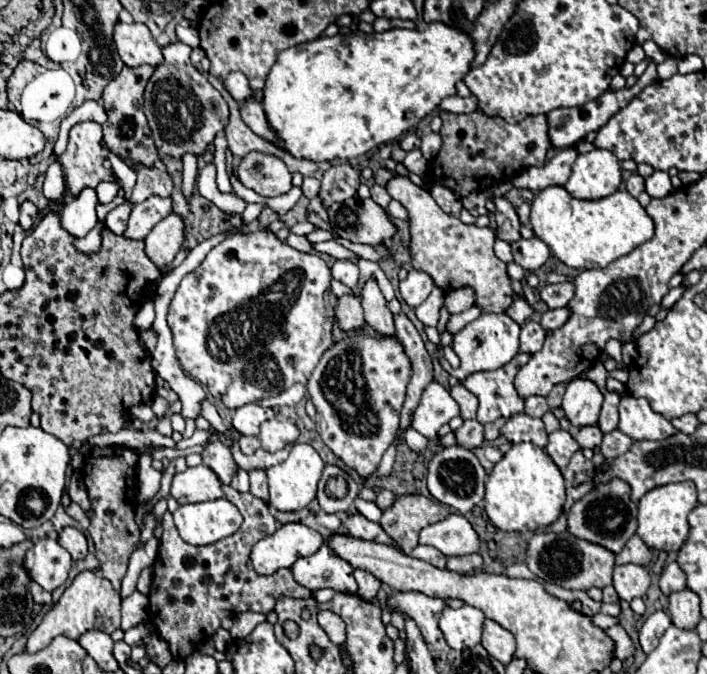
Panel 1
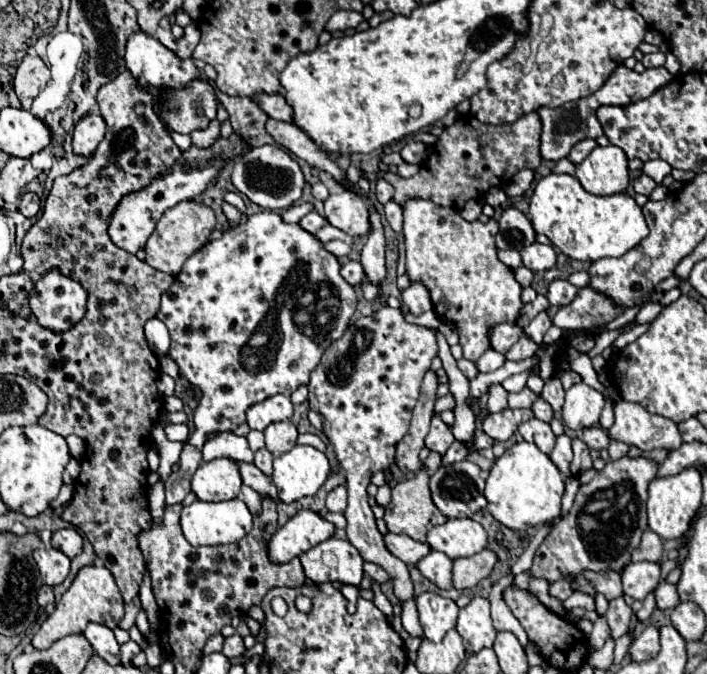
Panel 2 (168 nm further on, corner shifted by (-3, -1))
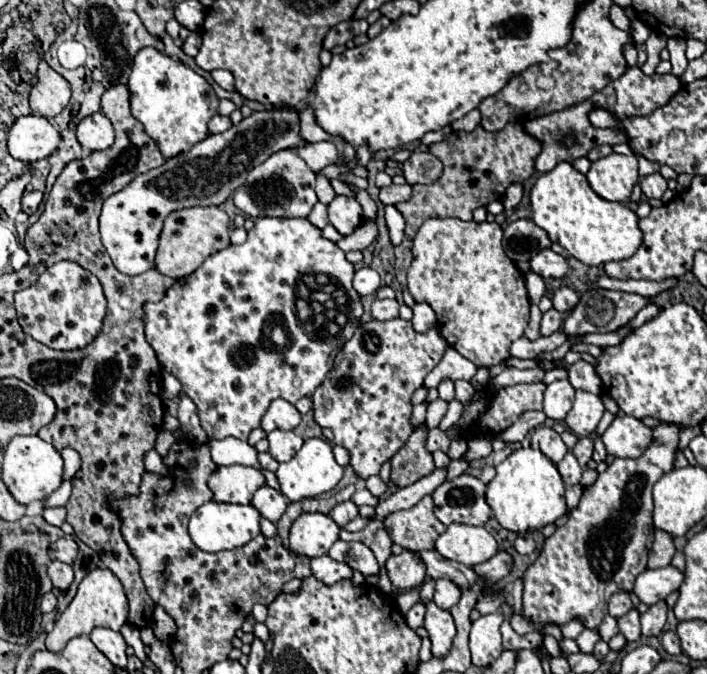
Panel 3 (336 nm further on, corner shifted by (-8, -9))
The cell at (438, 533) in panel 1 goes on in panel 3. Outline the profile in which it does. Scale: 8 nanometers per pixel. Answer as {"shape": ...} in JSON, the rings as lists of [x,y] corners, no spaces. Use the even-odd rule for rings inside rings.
{"shape":[[[452,523],[436,539],[436,551],[450,561],[458,561],[462,565],[472,567],[496,555],[498,547],[496,539],[484,527]]]}

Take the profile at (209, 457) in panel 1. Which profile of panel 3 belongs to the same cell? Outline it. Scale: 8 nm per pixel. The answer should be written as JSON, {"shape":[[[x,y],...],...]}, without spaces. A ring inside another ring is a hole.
{"shape":[[[262,485],[262,487],[254,493],[252,505],[254,505],[266,519],[270,519],[272,523],[276,523],[276,521],[282,517],[282,513],[286,511],[288,499],[286,499],[278,489],[272,489],[270,485]]]}

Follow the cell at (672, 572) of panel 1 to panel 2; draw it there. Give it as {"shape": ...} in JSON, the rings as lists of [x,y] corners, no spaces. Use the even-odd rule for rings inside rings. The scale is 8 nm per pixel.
{"shape":[[[661,581],[659,587],[655,589],[655,601],[657,601],[657,607],[659,607],[661,611],[673,609],[673,607],[679,603],[679,595],[677,595],[677,591],[675,591],[675,585]]]}

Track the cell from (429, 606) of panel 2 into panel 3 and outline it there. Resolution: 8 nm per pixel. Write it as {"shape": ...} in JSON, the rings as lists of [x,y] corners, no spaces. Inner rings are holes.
{"shape":[[[434,601],[426,605],[424,615],[424,629],[428,631],[428,637],[432,641],[432,655],[442,657],[448,653],[452,639],[456,635],[456,625],[450,615],[450,611],[438,607]]]}

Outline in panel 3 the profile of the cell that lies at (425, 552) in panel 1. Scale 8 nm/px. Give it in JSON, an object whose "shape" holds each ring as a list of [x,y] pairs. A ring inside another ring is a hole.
{"shape":[[[438,579],[436,591],[434,591],[434,603],[442,609],[450,609],[460,599],[460,587],[452,583],[450,579]]]}

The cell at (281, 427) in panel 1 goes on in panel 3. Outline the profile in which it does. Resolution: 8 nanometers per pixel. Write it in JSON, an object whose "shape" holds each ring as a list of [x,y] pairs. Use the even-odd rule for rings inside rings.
{"shape":[[[274,429],[272,433],[268,433],[268,441],[270,441],[270,455],[278,463],[290,461],[304,443],[302,437],[298,437],[294,431],[282,431],[282,429]]]}

